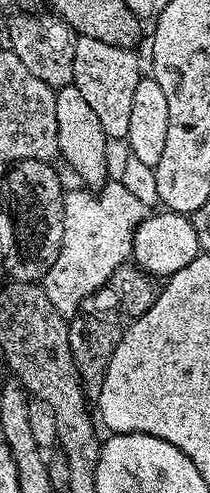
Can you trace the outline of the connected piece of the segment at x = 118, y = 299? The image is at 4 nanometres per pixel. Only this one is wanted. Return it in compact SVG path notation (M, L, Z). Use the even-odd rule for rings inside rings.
M126 262L111 274L111 278L100 288L93 292L77 307L77 313L68 321L69 341L71 342L71 358L75 358L75 366L81 374L81 384L85 387L85 395L89 398L100 397L101 387L105 381L105 371L115 354L115 346L123 338L123 334L133 323L157 301L159 284L153 276L137 267L133 262Z

